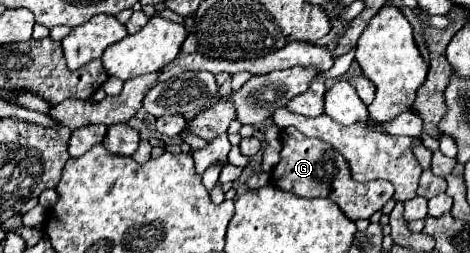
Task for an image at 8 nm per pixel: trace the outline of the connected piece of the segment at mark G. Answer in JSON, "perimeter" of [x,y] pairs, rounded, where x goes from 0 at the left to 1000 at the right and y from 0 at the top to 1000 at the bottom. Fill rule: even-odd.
{"perimeter":[[[623,498],[611,514],[598,514],[598,632],[577,672],[577,719],[602,751],[619,751],[632,775],[649,783],[704,783],[713,806],[726,814],[738,862],[764,870],[764,862],[789,862],[794,838],[811,830],[815,806],[836,783],[836,727],[823,711],[789,711],[789,719],[755,719],[743,672],[738,632],[704,585],[704,569],[657,545],[628,514]]]}

